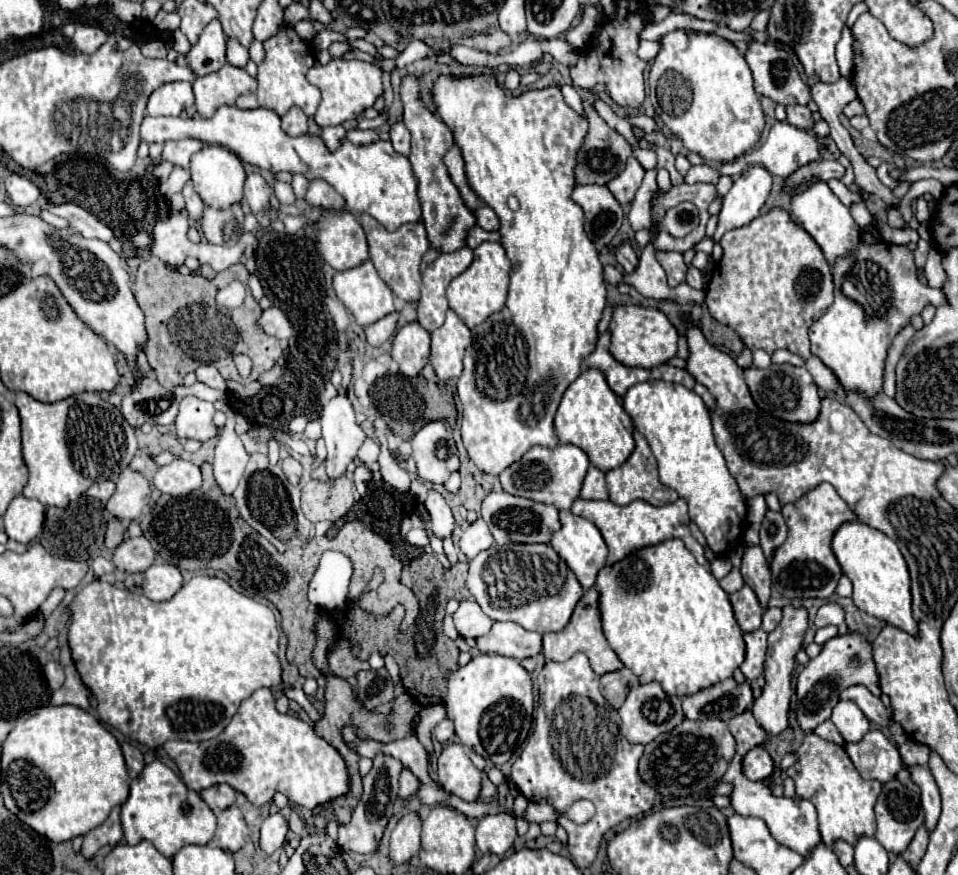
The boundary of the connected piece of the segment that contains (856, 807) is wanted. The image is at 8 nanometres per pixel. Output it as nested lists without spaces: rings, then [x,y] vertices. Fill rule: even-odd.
[[[813,732],[805,736],[803,744],[797,748],[797,754],[799,762],[793,764],[787,770],[787,774],[795,780],[797,796],[815,804],[823,844],[833,846],[839,838],[849,844],[857,844],[861,836],[873,836],[875,834],[873,804],[881,792],[881,782],[863,780],[843,746],[827,742]]]

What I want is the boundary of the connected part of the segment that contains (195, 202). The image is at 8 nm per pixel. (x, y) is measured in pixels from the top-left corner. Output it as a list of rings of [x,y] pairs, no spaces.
[[[189,180],[189,182],[185,184],[185,188],[183,188],[183,196],[185,196],[185,202],[187,202],[189,216],[191,216],[191,218],[195,218],[195,220],[199,220],[199,218],[201,218],[201,214],[203,214],[205,204],[203,204],[203,200],[197,196],[197,192],[195,192],[195,188],[193,188],[193,182],[191,182],[191,180]]]

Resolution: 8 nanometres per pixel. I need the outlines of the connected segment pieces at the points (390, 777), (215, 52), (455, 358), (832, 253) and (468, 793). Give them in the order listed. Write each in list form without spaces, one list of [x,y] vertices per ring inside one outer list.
[[[375,756],[373,758],[373,768],[369,770],[367,776],[363,776],[363,794],[361,794],[361,804],[353,810],[351,822],[347,826],[339,826],[339,848],[345,852],[359,852],[359,854],[375,854],[379,850],[385,826],[389,816],[393,814],[393,804],[397,798],[397,778],[401,772],[401,762],[391,758],[391,756]]]
[[[211,20],[201,32],[197,44],[191,46],[187,58],[187,66],[197,74],[205,76],[209,72],[219,70],[225,64],[225,34],[219,20]]]
[[[447,310],[447,320],[443,322],[443,326],[431,332],[429,361],[441,380],[461,376],[463,370],[461,360],[469,344],[471,344],[469,326],[453,310]]]
[[[819,180],[819,182],[811,184],[807,192],[797,194],[791,200],[791,212],[797,218],[797,222],[819,244],[829,266],[833,266],[833,260],[837,260],[837,256],[849,256],[849,252],[853,252],[853,248],[857,248],[857,244],[861,242],[861,228],[851,218],[849,208],[845,204],[841,204],[841,200],[829,190],[827,182]]]
[[[447,744],[437,758],[439,784],[465,802],[477,802],[481,792],[481,770],[473,766],[461,744]]]

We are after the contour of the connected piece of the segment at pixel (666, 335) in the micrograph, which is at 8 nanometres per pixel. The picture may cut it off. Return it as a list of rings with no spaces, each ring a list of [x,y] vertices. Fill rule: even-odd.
[[[617,306],[609,324],[611,334],[611,354],[625,366],[653,368],[665,364],[677,354],[677,330],[667,320],[667,316],[653,308],[641,306]]]

